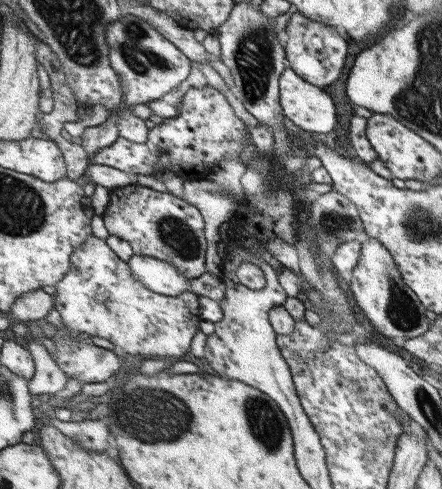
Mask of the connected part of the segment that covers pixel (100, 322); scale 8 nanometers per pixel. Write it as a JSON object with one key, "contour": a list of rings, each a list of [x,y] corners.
{"contour":[[[92,235],[85,246],[75,252],[72,260],[72,271],[58,286],[57,310],[62,314],[64,323],[72,335],[86,332],[93,336],[101,336],[110,340],[124,354],[142,354],[140,359],[153,357],[154,354],[176,356],[182,358],[190,348],[194,335],[198,332],[200,315],[198,310],[198,295],[193,292],[183,292],[178,296],[164,296],[149,289],[140,280],[135,279],[128,264],[111,247],[107,239]]]}

